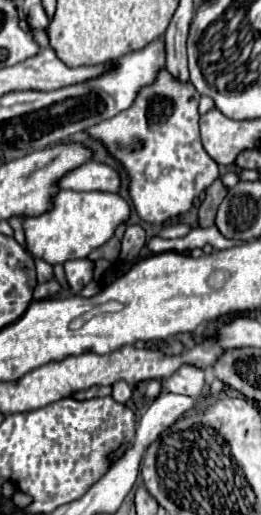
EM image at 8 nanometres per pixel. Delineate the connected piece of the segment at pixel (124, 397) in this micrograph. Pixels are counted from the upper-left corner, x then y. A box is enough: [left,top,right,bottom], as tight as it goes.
[111,381,131,403]

